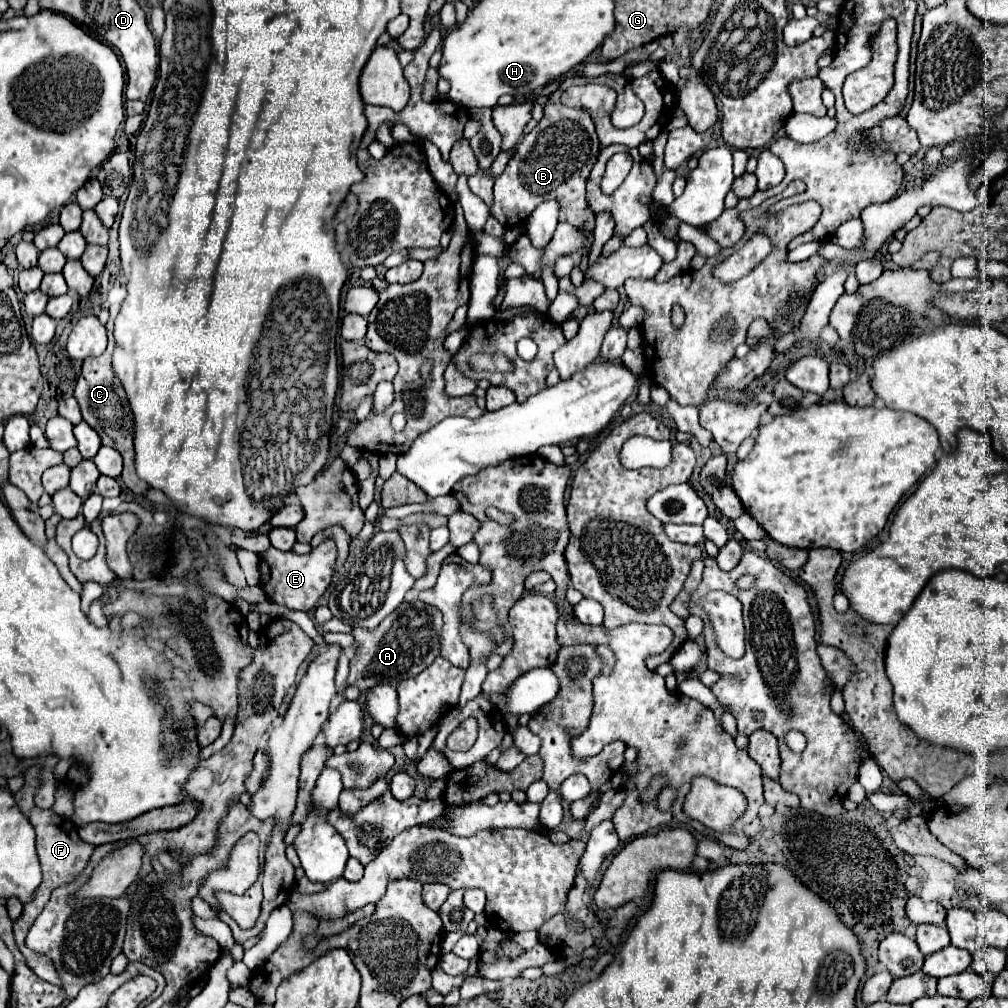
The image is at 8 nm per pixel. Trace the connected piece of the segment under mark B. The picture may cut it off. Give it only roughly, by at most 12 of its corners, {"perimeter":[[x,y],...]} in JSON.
{"perimeter":[[563,80],[497,178],[491,212],[515,226],[555,198],[593,236],[585,184],[601,144]]}

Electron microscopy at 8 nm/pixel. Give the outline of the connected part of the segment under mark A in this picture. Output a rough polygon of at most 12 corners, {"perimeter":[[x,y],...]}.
{"perimeter":[[403,602],[359,650],[345,686],[397,684],[439,656],[443,614]]}

